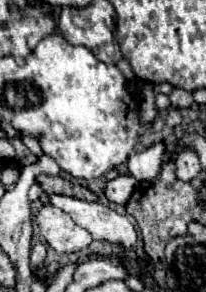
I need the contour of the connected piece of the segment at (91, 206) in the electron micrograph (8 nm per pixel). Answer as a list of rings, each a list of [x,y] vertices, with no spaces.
[[[43,194],[41,200],[61,208],[69,214],[81,228],[91,232],[95,240],[105,240],[111,244],[121,244],[125,248],[135,246],[137,232],[131,220],[125,214],[119,214],[111,206],[103,206],[99,202],[85,202],[73,196],[63,194]]]

